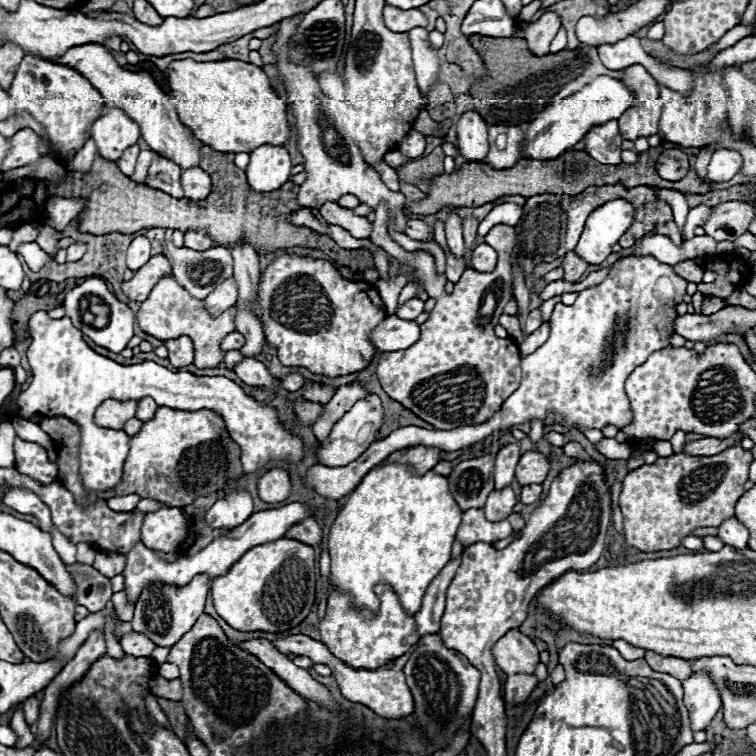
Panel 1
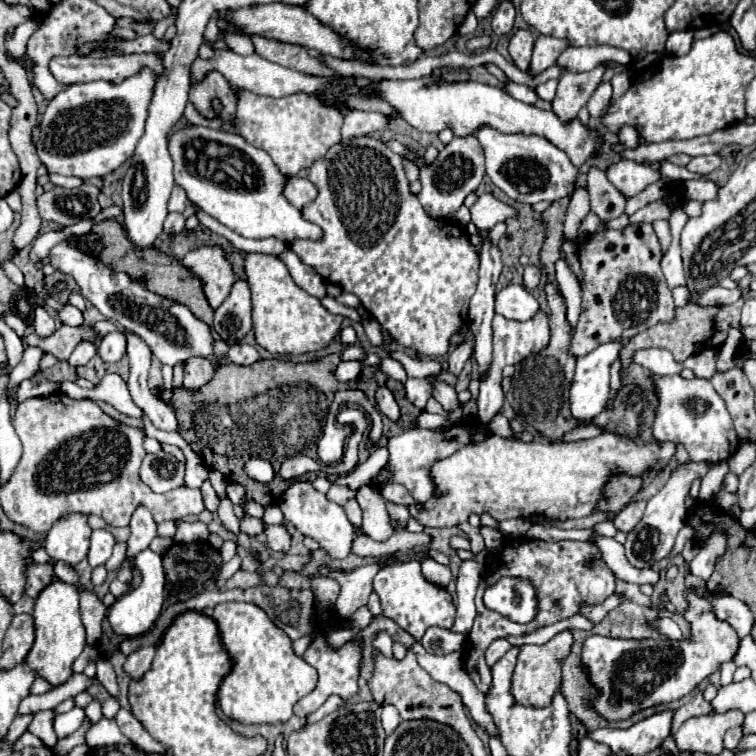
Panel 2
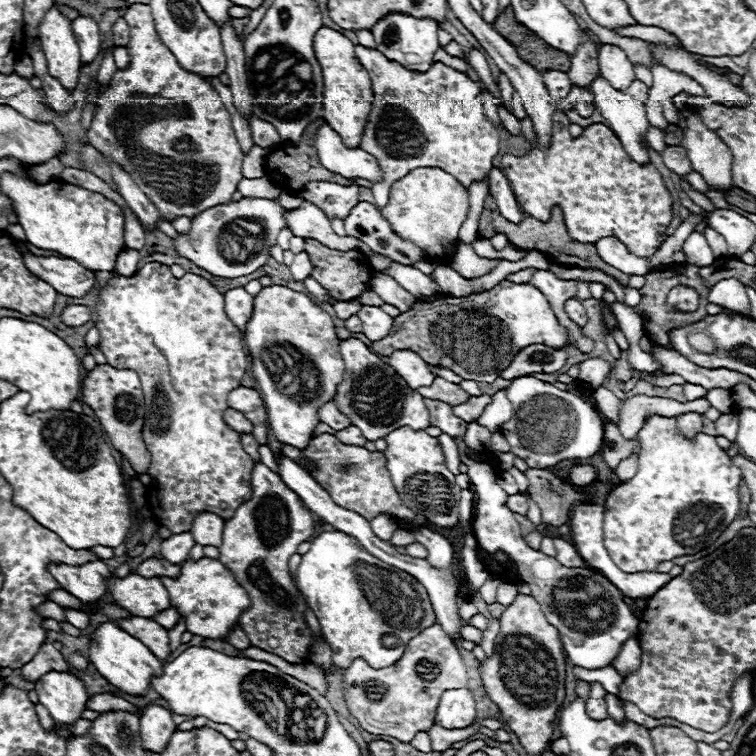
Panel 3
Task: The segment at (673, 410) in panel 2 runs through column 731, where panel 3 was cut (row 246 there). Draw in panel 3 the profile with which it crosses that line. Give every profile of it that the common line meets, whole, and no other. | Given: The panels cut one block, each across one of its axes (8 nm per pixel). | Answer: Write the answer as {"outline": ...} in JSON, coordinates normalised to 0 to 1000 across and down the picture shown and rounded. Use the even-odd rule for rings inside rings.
{"outline":[[[550,222],[524,238],[516,251],[516,265],[505,275],[505,286],[532,317],[550,323],[569,344],[595,349],[606,323],[606,304],[619,286],[619,251],[582,222]]]}

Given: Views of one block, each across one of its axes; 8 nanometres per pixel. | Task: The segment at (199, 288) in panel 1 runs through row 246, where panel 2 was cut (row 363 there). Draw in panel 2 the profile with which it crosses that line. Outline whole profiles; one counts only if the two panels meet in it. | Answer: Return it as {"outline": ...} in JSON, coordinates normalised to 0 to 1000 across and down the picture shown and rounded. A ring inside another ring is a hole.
{"outline":[[[79,320],[77,325],[69,328],[66,349],[82,360],[98,365],[98,370],[103,373],[103,378],[108,384],[108,392],[116,394],[140,421],[148,421],[156,429],[161,429],[167,437],[183,442],[198,458],[201,468],[214,481],[222,481],[222,484],[230,484],[235,479],[246,481],[246,476],[251,476],[257,471],[275,474],[283,479],[283,484],[291,484],[299,479],[296,471],[291,474],[283,468],[286,450],[280,444],[278,431],[270,429],[267,423],[262,423],[241,402],[233,402],[230,397],[222,397],[222,394],[196,386],[188,376],[172,370],[167,362],[148,360],[132,344],[108,336],[106,331],[95,328],[87,320]]]}

